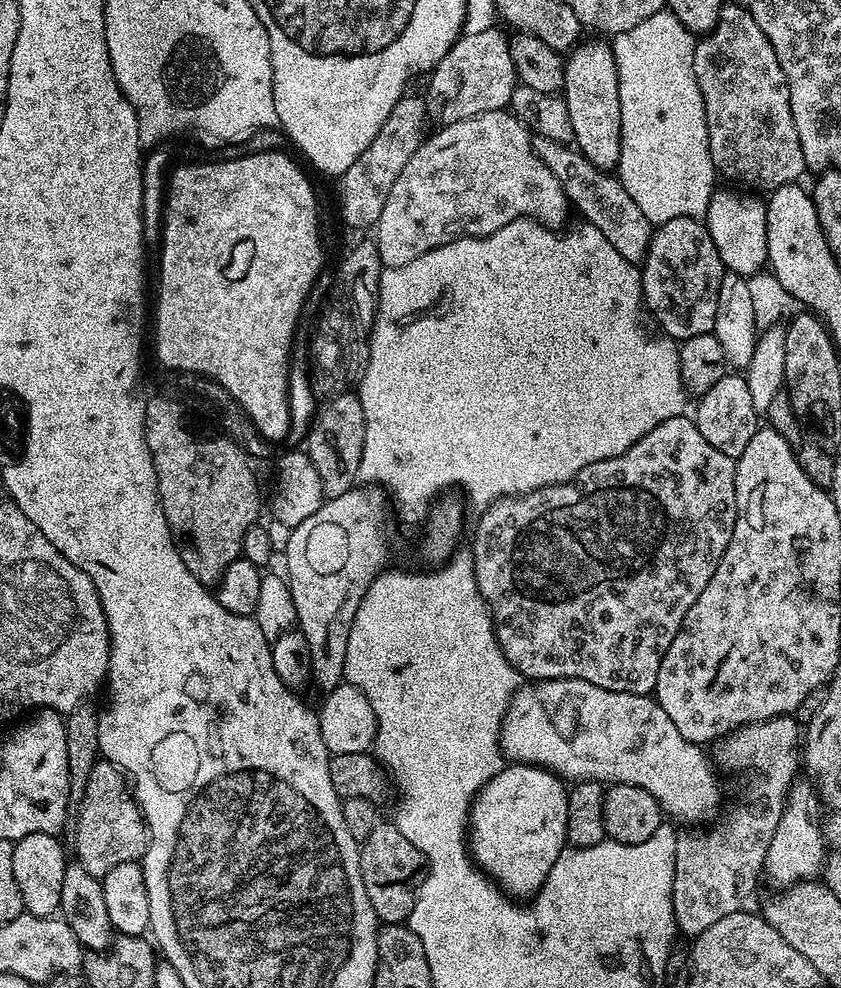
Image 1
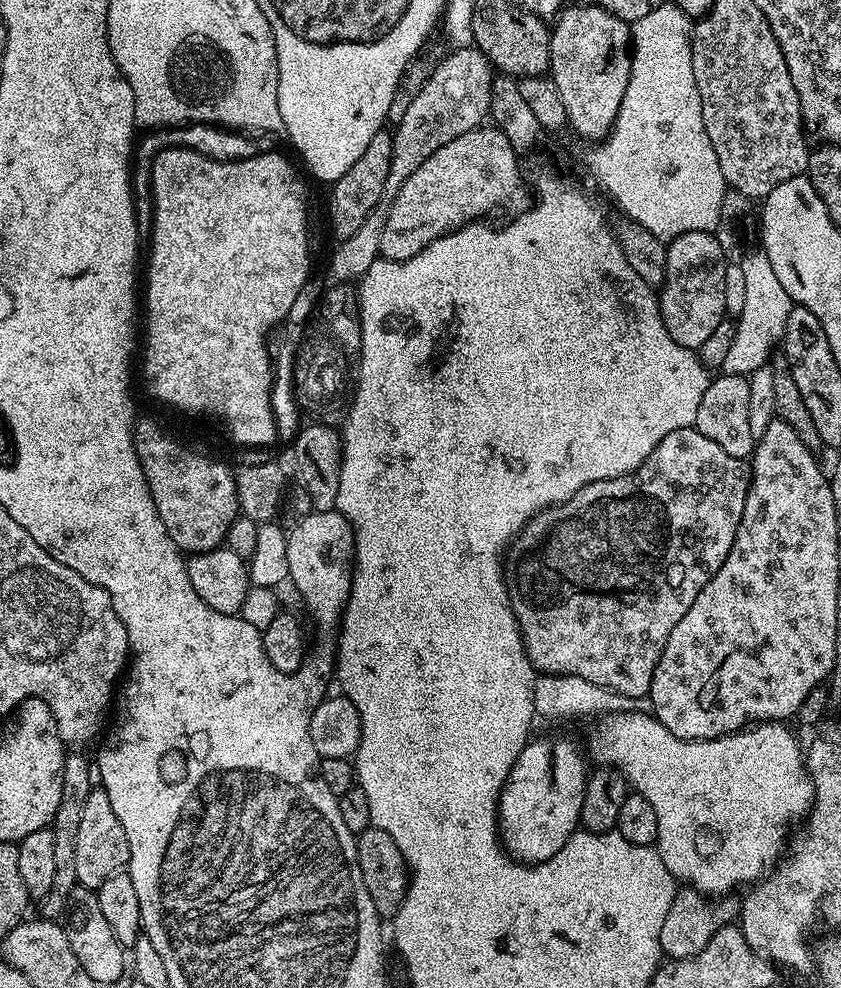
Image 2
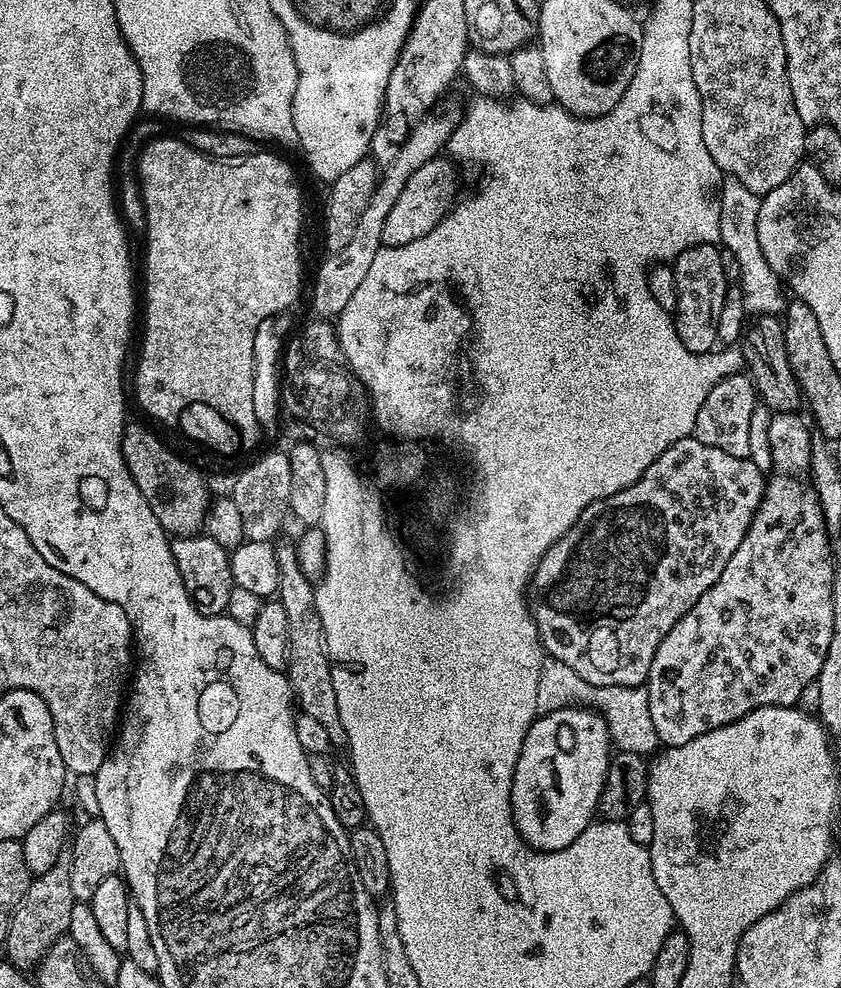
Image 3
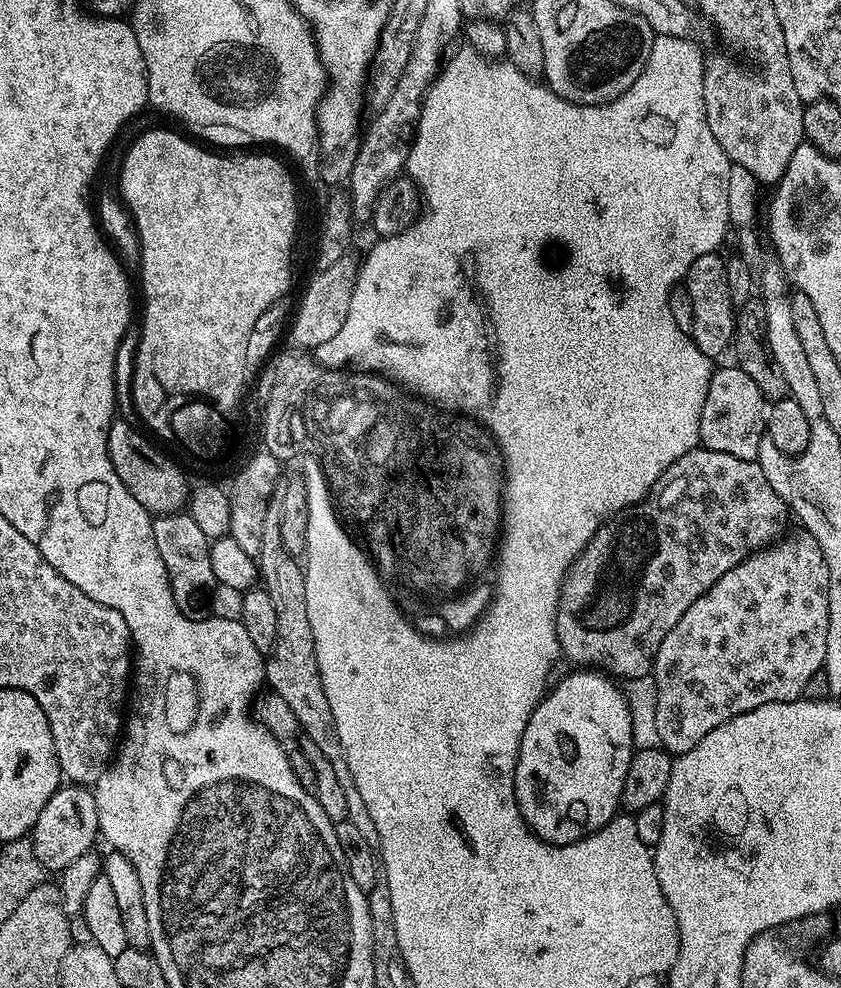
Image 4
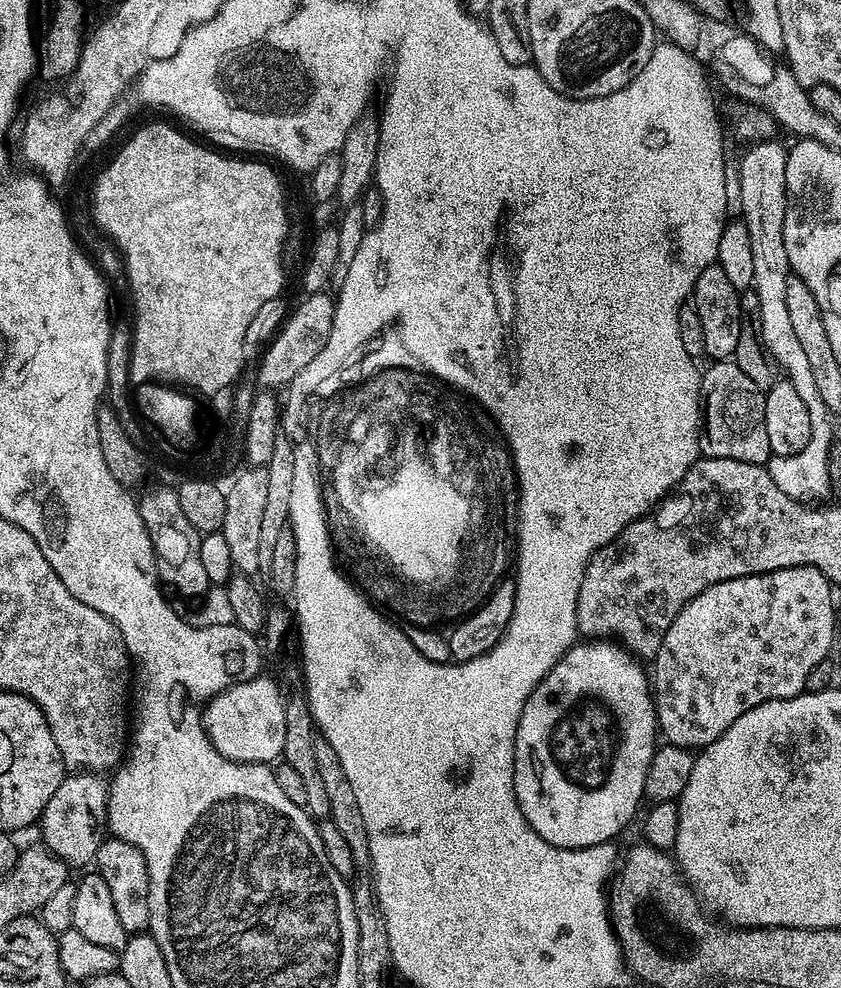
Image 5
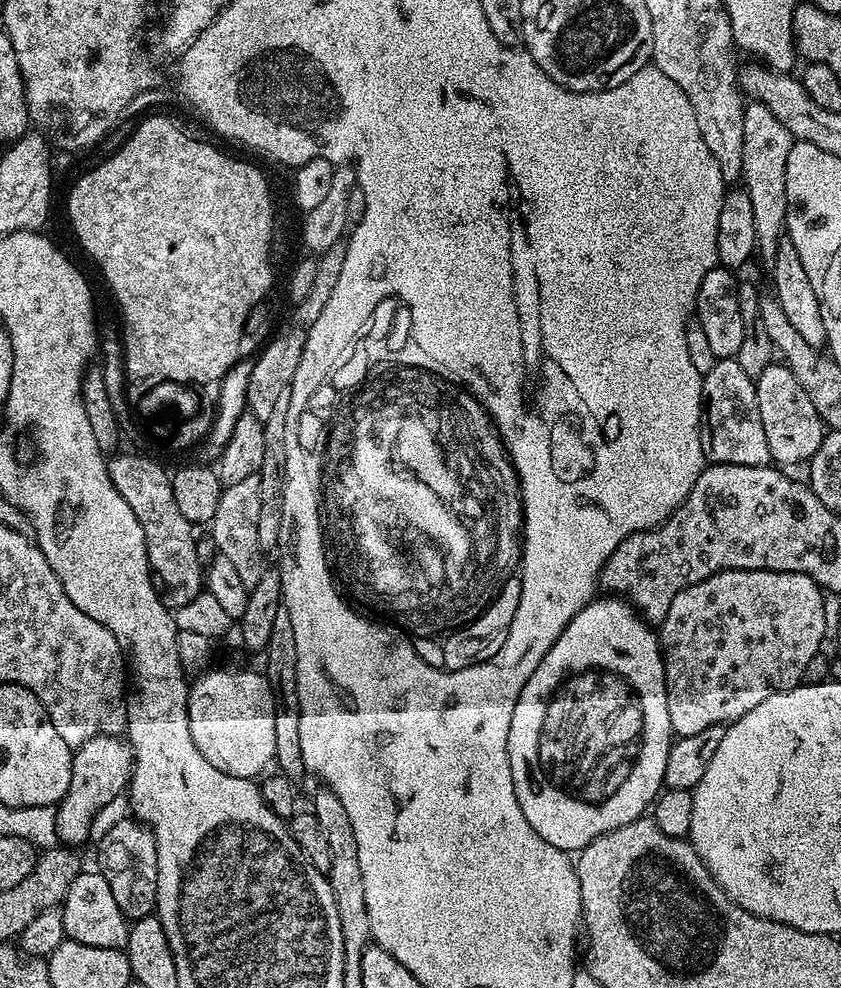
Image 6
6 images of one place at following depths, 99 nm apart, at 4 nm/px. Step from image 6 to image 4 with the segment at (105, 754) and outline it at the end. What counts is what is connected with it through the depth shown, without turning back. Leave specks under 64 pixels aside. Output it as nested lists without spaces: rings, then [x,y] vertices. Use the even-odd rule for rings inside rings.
[[[74,783],[61,786],[50,798],[50,802],[42,806],[42,814],[38,814],[38,822],[34,822],[30,833],[34,854],[38,854],[38,862],[42,862],[44,871],[48,874],[64,872],[70,862],[75,862],[82,854],[93,851],[92,843],[99,836],[95,791],[91,787]]]

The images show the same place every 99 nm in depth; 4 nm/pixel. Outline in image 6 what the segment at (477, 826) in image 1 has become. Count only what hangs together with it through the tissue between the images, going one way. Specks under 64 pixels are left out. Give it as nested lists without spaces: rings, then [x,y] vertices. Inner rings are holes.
[[[620,598],[608,599],[612,600],[593,599],[585,604],[580,613],[566,625],[560,637],[550,646],[548,653],[540,659],[538,667],[530,674],[530,678],[514,706],[514,714],[510,718],[508,757],[510,758],[510,774],[514,778],[514,794],[518,798],[518,806],[522,810],[522,814],[526,814],[526,822],[530,822],[530,826],[534,826],[534,830],[543,840],[550,842],[550,846],[561,848],[563,852],[569,854],[579,853],[580,849],[585,848],[594,838],[641,819],[649,811],[650,805],[664,788],[666,760],[674,743],[674,733],[670,726],[670,714],[666,702],[664,654],[660,651],[657,633],[641,619],[631,604]]]

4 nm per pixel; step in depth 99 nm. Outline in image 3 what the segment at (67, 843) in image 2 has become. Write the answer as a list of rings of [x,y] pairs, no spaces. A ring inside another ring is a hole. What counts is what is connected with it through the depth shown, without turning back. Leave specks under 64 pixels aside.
[[[65,850],[62,854],[58,854],[58,862],[54,862],[54,866],[50,866],[50,870],[46,870],[46,874],[35,877],[28,883],[26,894],[13,908],[12,919],[8,922],[6,959],[15,968],[35,969],[41,958],[54,946],[54,942],[68,936],[70,914],[78,903],[74,898],[74,889],[70,887],[71,865],[71,851]]]

